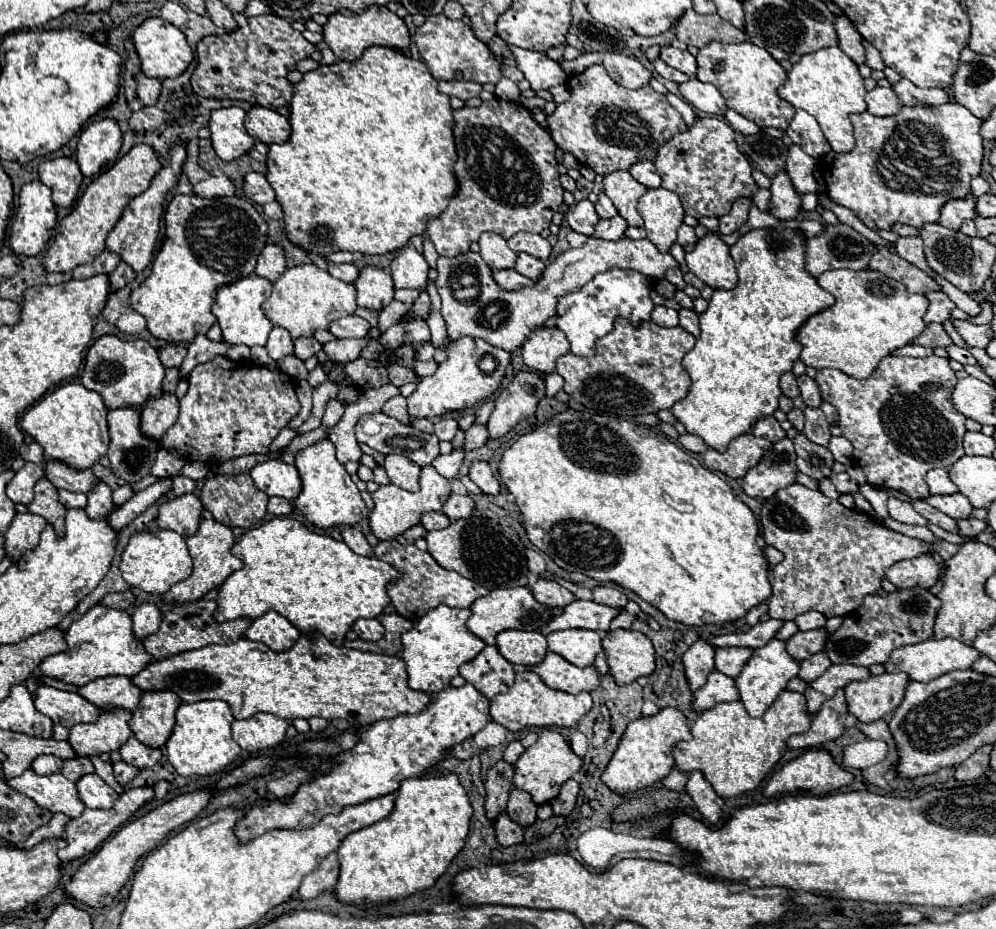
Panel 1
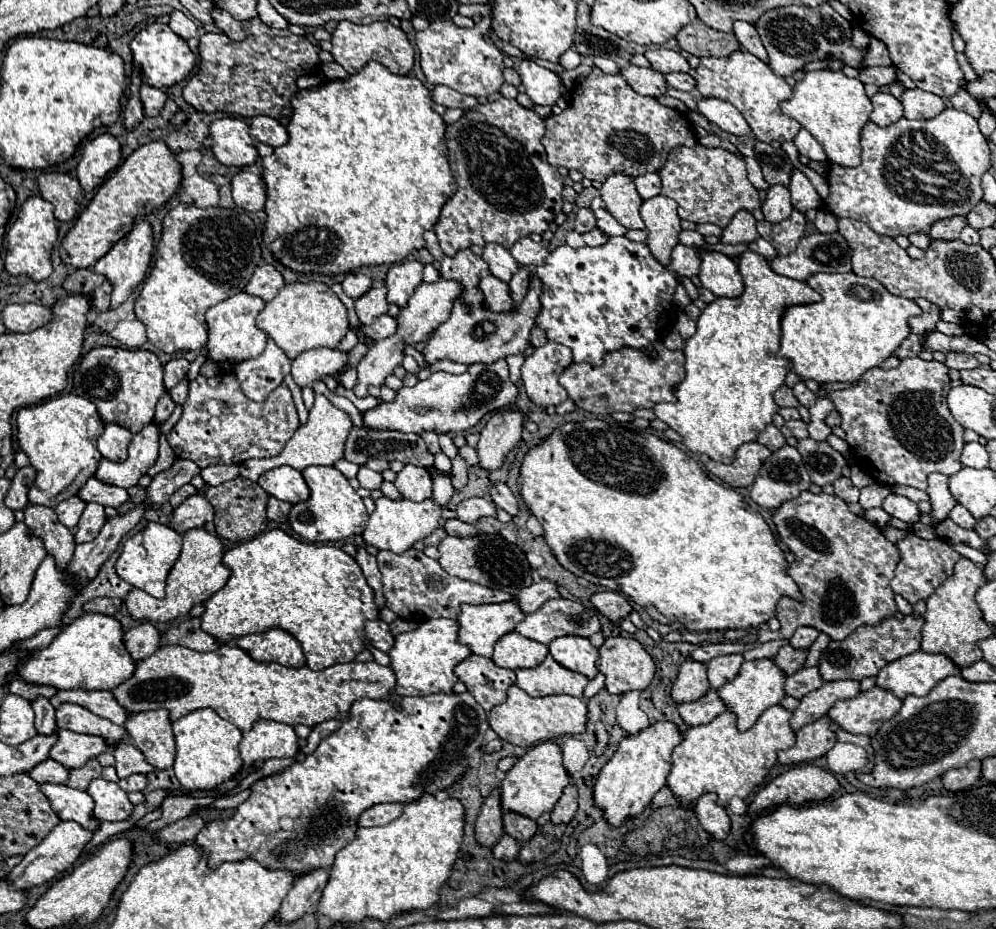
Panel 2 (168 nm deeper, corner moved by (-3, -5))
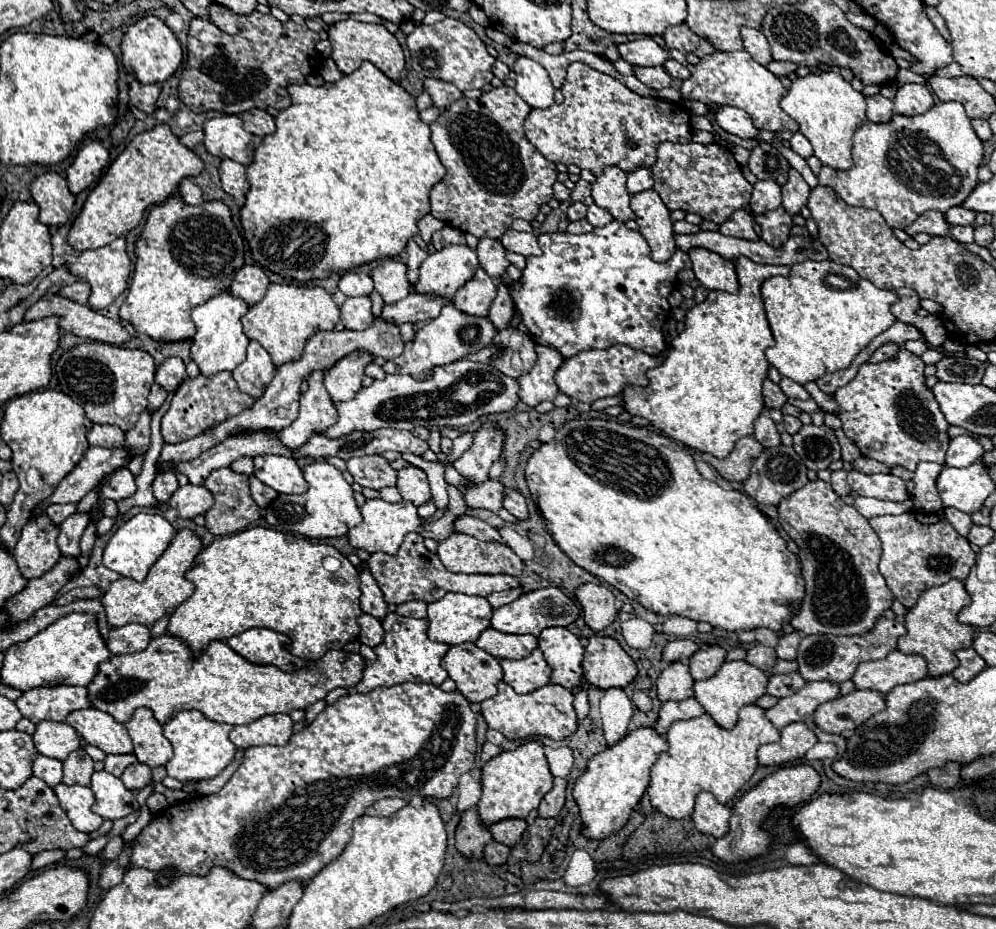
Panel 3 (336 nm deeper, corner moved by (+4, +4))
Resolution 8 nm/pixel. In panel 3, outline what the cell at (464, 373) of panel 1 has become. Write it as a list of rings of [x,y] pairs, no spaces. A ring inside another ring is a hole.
[[[458,360],[446,366],[434,368],[430,380],[416,380],[408,374],[388,374],[384,380],[374,380],[370,386],[362,386],[358,394],[348,402],[334,402],[338,420],[322,436],[342,438],[354,430],[374,432],[380,428],[414,430],[416,426],[434,428],[460,428],[476,422],[480,416],[508,412],[518,404],[518,382],[494,366]]]

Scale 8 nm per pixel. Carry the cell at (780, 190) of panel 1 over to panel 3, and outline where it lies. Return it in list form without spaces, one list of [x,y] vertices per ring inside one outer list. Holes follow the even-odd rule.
[[[758,180],[752,186],[752,200],[750,210],[752,214],[764,214],[768,210],[776,210],[780,206],[780,186],[772,180]]]

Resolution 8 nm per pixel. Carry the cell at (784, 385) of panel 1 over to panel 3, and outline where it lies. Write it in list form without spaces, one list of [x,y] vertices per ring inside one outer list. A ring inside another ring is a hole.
[[[766,378],[764,384],[762,384],[762,400],[764,400],[764,408],[766,410],[782,408],[786,404],[786,396],[782,394],[780,386],[774,384],[770,378]]]

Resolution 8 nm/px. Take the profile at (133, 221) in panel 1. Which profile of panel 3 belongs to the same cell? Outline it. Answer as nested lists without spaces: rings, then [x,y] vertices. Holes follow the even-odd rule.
[[[118,238],[108,246],[102,246],[102,248],[96,248],[96,250],[84,250],[76,258],[76,262],[66,266],[66,268],[78,280],[90,284],[92,292],[90,292],[90,298],[88,298],[88,306],[92,310],[102,310],[102,308],[110,306],[126,290],[128,276],[130,276],[130,258],[126,254],[126,240]]]

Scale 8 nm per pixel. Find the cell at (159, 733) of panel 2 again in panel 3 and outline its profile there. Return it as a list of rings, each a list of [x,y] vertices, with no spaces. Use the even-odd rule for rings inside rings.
[[[138,708],[126,722],[126,728],[134,744],[134,754],[142,764],[156,768],[164,766],[172,758],[172,746],[164,738],[160,722],[148,708]]]

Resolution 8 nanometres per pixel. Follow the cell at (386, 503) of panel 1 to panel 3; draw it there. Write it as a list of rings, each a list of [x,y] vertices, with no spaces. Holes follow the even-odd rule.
[[[382,498],[368,500],[360,508],[360,514],[362,514],[362,524],[356,526],[356,528],[352,528],[348,532],[348,538],[350,538],[350,546],[352,548],[356,548],[356,550],[362,548],[362,550],[366,550],[370,554],[374,554],[374,552],[386,552],[386,554],[394,556],[398,552],[404,536],[408,532],[414,532],[414,530],[418,530],[422,526],[422,520],[416,514],[416,506],[412,502],[406,502],[406,500],[402,500],[398,504],[388,504]]]

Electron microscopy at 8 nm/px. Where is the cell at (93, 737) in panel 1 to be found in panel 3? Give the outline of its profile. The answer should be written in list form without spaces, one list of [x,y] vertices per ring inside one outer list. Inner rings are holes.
[[[40,722],[36,724],[32,740],[38,754],[56,760],[66,760],[70,752],[80,748],[82,738],[66,722]]]

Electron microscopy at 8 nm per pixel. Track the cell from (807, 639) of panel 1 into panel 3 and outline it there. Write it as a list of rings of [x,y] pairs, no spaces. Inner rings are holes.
[[[754,644],[752,648],[748,648],[746,662],[760,668],[760,670],[764,670],[764,672],[770,672],[770,668],[776,664],[776,652],[770,646]]]

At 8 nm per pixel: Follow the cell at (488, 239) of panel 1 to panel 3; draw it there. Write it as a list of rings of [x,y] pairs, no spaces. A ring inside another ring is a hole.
[[[482,238],[480,244],[478,244],[478,248],[476,248],[476,254],[478,254],[480,266],[486,270],[486,274],[490,278],[500,280],[506,274],[506,268],[510,266],[510,262],[506,260],[504,246],[498,240],[494,240],[494,238]]]

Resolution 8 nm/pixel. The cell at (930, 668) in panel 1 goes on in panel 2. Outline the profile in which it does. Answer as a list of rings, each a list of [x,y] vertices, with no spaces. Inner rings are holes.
[[[915,651],[897,661],[887,663],[879,675],[877,685],[893,691],[899,699],[905,695],[927,695],[939,681],[949,675],[959,675],[961,669],[943,653]]]

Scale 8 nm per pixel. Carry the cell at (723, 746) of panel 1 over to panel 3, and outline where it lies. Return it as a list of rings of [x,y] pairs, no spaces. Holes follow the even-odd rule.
[[[754,704],[740,708],[738,722],[730,730],[716,726],[708,714],[692,720],[674,722],[666,734],[668,750],[662,752],[656,760],[650,786],[646,790],[652,808],[674,820],[690,818],[694,812],[696,796],[702,790],[714,794],[720,804],[728,804],[754,774],[758,766],[758,746],[778,740],[780,732],[772,726],[772,722],[766,720],[764,710]]]

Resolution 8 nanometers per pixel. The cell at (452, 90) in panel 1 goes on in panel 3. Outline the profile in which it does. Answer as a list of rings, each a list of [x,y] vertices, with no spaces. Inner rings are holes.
[[[434,78],[424,80],[424,90],[432,96],[434,106],[440,108],[440,110],[448,108],[452,102],[462,98],[462,92],[456,86],[448,84],[448,82],[442,82],[442,80],[434,80]]]

